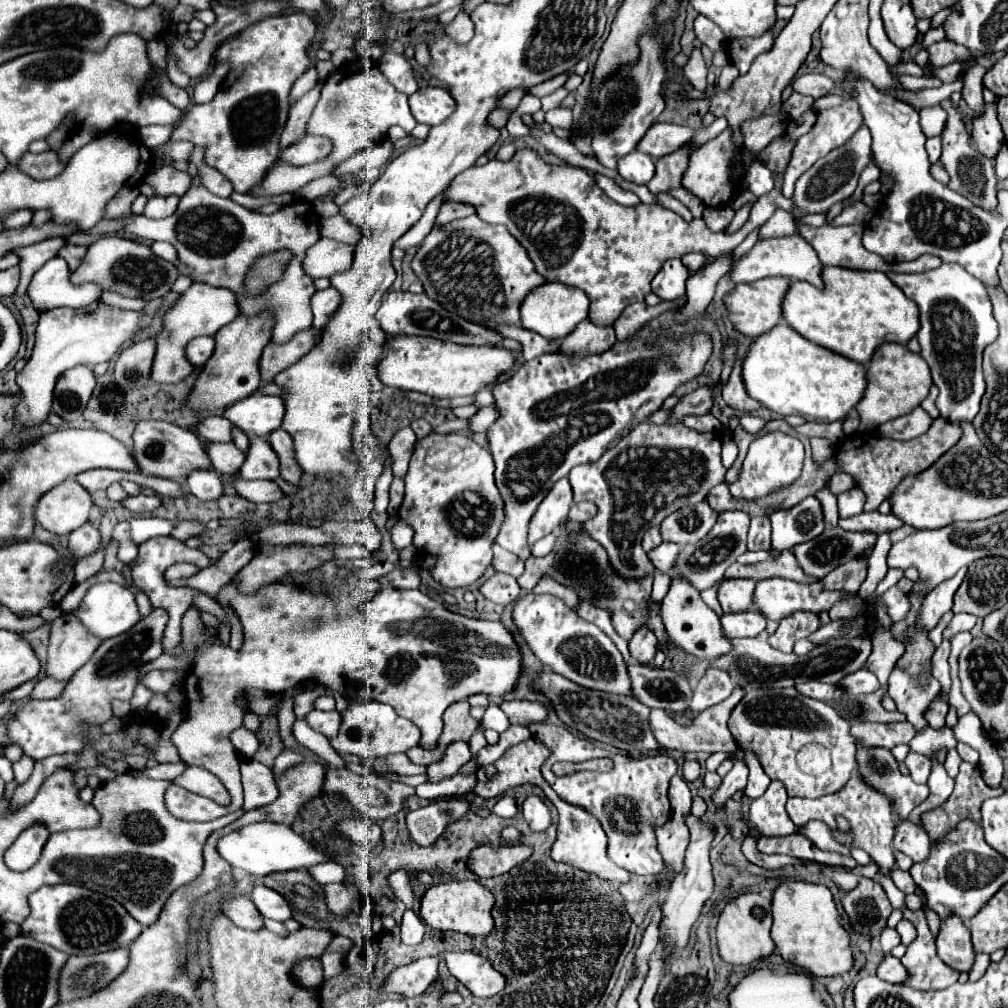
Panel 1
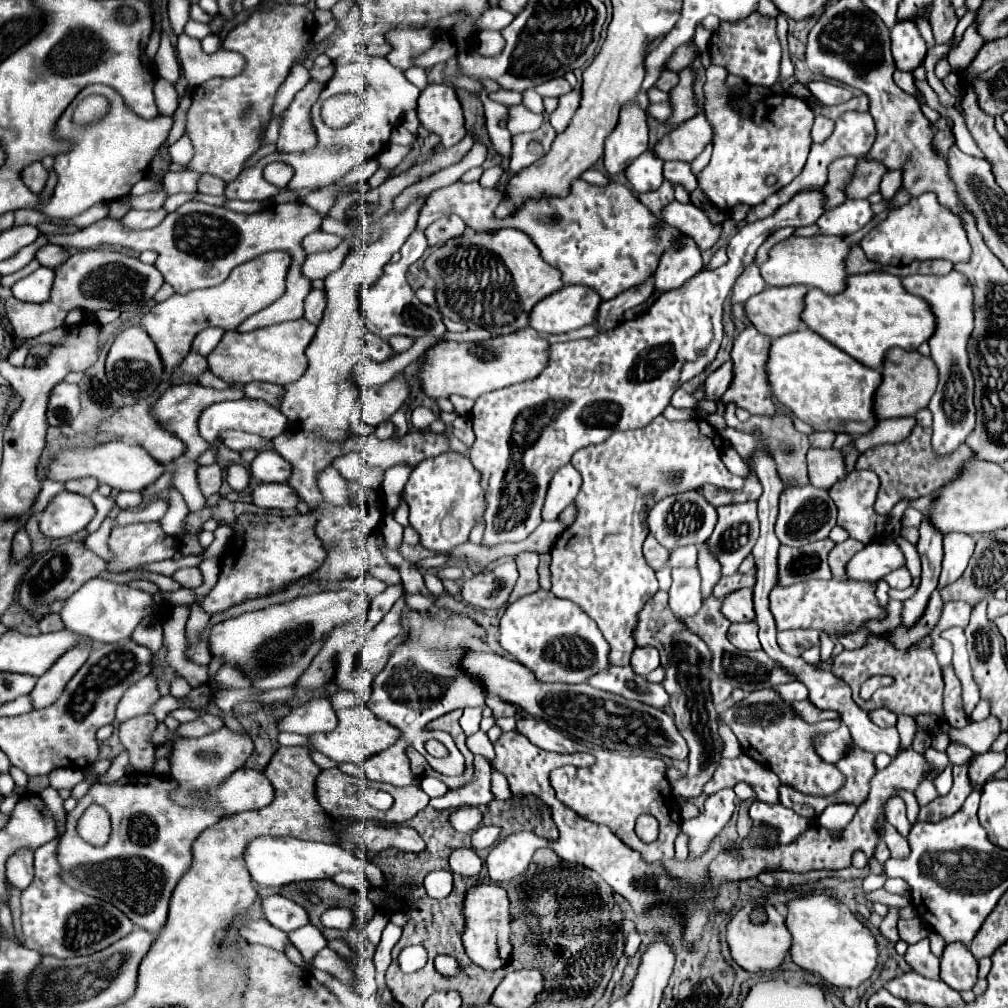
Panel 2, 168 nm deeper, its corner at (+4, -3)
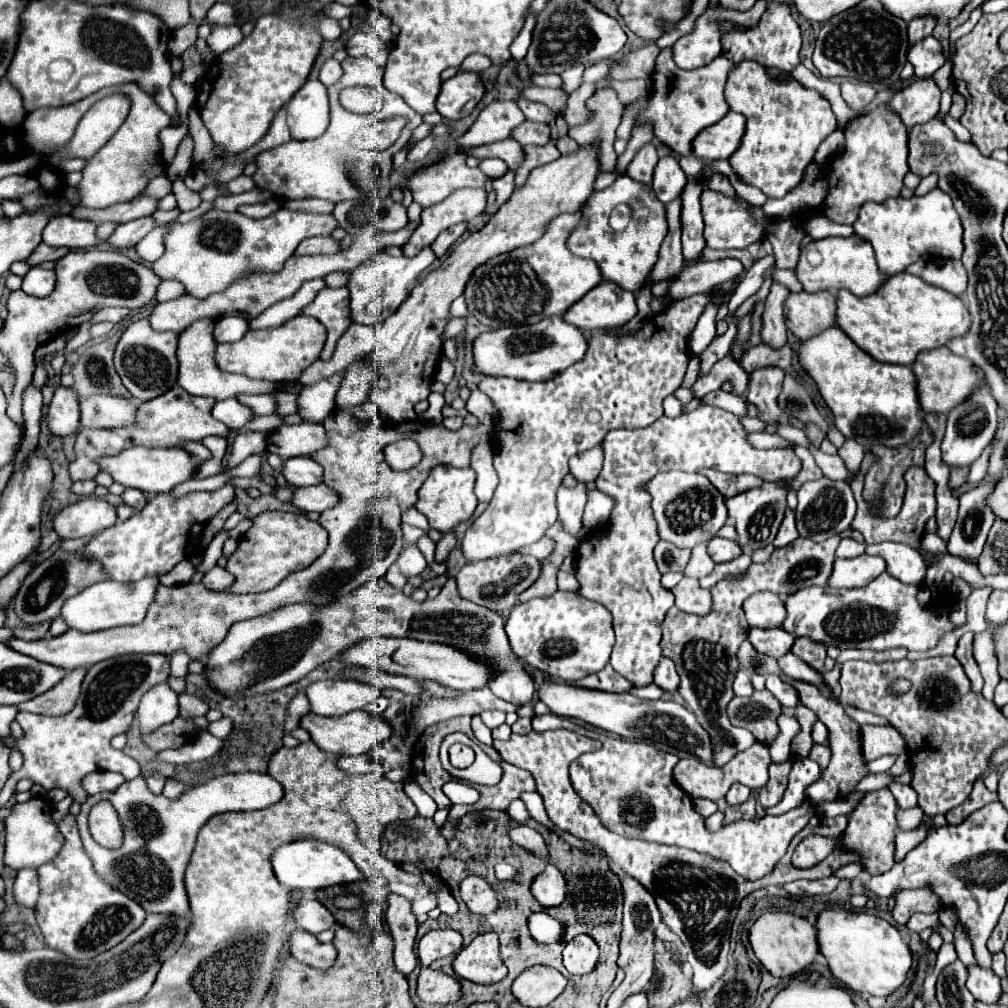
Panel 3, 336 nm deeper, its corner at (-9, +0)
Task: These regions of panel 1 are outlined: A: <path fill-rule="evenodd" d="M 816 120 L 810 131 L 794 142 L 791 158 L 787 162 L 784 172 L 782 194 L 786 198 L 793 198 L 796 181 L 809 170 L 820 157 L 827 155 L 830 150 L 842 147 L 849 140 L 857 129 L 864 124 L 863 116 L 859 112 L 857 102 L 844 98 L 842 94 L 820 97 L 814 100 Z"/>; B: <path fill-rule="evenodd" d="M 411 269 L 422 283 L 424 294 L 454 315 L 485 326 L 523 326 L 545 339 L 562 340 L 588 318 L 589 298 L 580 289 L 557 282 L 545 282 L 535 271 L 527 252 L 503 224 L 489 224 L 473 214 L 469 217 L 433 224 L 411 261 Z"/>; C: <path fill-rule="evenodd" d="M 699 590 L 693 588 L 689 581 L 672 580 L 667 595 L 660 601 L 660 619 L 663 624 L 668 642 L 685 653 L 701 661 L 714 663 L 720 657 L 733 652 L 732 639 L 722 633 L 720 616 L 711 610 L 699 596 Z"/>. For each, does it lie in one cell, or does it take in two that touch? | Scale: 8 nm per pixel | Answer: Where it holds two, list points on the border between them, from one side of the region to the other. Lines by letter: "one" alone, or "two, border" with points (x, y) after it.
A: two, border (844, 98), (839, 104), (822, 108), (816, 112)
B: two, border (546, 282), (535, 286), (522, 299), (519, 306), (520, 324)
C: one

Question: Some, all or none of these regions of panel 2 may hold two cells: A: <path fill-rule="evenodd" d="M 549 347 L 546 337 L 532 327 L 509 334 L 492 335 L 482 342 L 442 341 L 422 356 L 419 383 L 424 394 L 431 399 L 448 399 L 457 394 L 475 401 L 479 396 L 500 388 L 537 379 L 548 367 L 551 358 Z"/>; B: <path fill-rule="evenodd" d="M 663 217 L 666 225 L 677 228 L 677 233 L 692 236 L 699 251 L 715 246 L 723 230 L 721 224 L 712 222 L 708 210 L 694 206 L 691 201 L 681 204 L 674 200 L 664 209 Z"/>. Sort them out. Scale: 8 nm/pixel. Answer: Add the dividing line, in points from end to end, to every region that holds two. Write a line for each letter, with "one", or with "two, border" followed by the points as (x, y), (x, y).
A: one
B: one

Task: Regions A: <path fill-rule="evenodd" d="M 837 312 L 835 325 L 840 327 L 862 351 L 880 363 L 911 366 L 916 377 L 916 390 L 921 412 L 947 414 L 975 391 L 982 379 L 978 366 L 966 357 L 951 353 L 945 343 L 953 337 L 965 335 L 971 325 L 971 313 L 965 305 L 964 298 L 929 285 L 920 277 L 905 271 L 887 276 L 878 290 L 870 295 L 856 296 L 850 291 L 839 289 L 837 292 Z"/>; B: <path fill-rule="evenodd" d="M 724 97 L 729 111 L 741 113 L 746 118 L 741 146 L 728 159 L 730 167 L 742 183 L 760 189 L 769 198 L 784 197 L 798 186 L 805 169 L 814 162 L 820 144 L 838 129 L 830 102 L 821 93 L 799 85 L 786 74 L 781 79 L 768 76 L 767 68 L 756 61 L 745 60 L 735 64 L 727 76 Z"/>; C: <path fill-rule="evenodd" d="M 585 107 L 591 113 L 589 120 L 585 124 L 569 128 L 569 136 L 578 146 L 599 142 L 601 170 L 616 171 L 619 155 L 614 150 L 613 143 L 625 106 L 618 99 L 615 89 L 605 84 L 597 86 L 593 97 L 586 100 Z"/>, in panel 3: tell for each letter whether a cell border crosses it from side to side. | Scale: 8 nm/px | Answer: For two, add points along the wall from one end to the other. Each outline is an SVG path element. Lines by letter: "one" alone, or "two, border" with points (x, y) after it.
A: two, border (944, 346), (924, 349), (914, 359), (911, 366)
B: one
C: one

